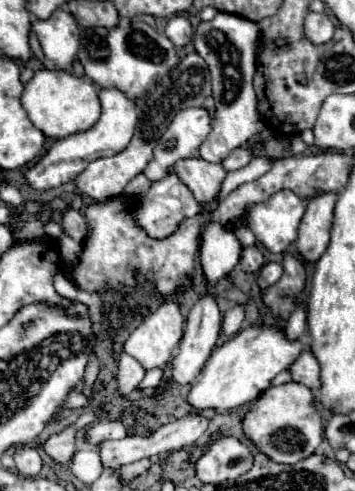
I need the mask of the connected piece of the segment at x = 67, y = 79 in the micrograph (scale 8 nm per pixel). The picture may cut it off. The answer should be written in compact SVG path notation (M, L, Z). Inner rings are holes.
M48 69L36 71L32 81L26 83L22 105L28 111L28 117L32 119L34 127L44 131L46 137L54 137L54 139L62 139L86 131L100 117L100 99L96 85L80 77L74 77L66 71L48 71Z

